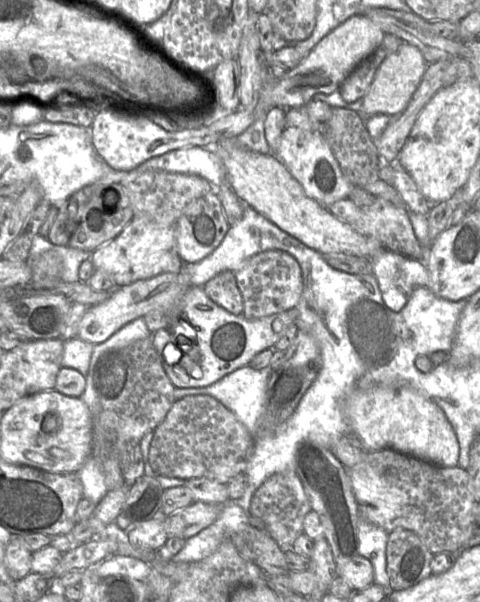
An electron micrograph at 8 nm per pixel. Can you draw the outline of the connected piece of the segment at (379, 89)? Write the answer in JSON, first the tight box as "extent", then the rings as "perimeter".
{"extent":[358,42,428,121],"perimeter":[[[404,42],[380,65],[368,92],[363,97],[363,103],[358,113],[366,121],[369,117],[378,114],[393,116],[403,112],[417,90],[427,66],[428,63],[421,51],[417,47]]]}

